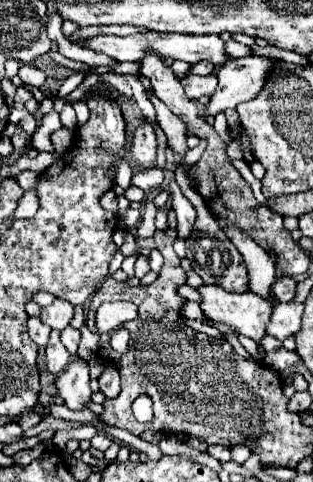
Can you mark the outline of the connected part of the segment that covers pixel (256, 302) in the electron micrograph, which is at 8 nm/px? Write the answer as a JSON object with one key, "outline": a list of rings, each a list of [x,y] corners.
{"outline":[[[202,285],[198,291],[206,317],[228,325],[234,333],[242,333],[256,343],[266,335],[272,307],[264,297],[252,291],[228,293],[218,285]]]}

